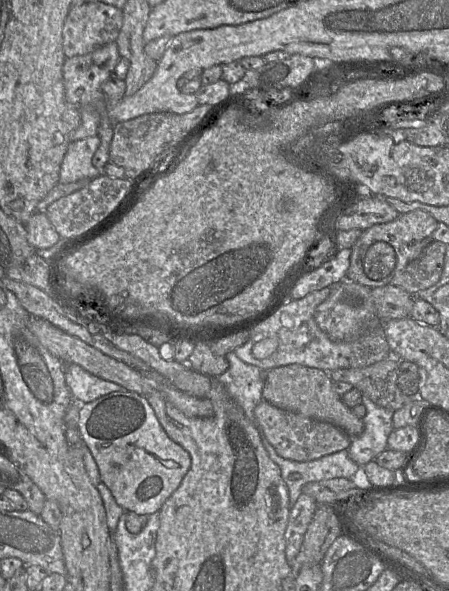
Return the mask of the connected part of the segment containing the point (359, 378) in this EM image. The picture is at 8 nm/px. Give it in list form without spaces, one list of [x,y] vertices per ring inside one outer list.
[[[389,357],[370,366],[336,369],[328,373],[333,382],[349,383],[376,405],[397,411],[413,400],[397,386],[399,361]]]

